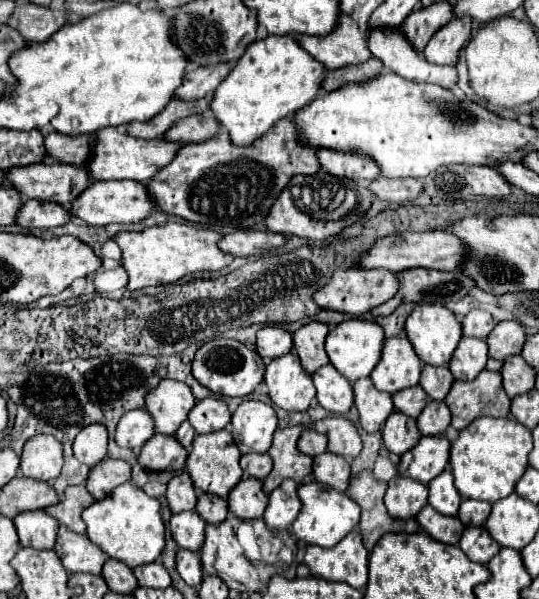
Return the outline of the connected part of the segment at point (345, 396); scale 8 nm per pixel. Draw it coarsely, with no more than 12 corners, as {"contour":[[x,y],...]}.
{"contour":[[331,366],[313,374],[319,404],[333,414],[353,406],[351,384]]}

